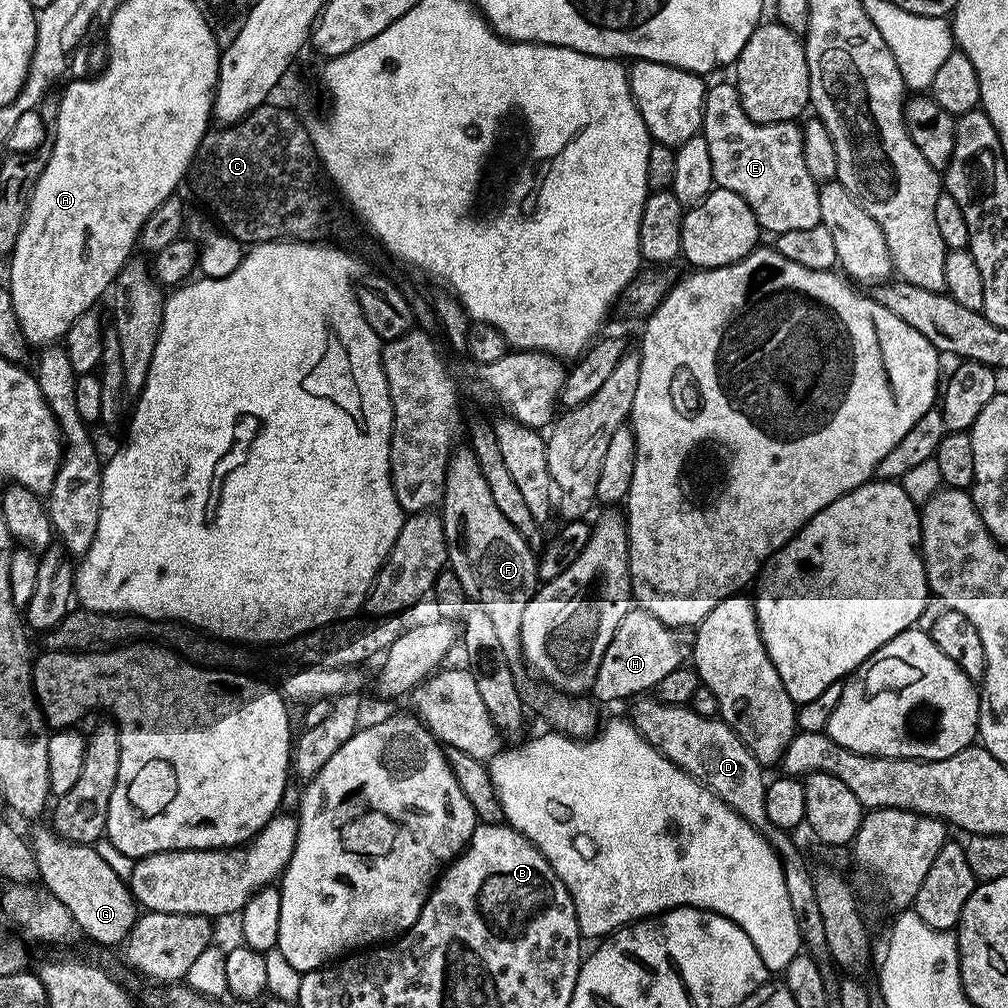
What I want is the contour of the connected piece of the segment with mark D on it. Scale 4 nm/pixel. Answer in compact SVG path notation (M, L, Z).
M640 698L630 713L632 724L674 766L689 772L694 779L705 784L726 806L730 806L746 823L754 825L770 842L780 857L782 874L786 878L786 890L790 898L790 910L794 910L794 922L800 931L803 947L809 953L820 954L826 949L826 933L822 927L822 913L818 911L818 894L814 894L813 873L785 829L774 826L766 816L765 769L750 754L750 750L738 738L732 727L719 718L698 714L691 706L670 706L655 698Z

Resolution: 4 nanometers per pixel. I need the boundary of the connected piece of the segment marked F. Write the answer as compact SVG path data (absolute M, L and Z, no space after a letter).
M468 446L457 447L448 459L443 508L450 570L458 574L465 594L483 604L486 614L490 614L502 650L509 654L519 653L522 614L538 587L538 556L526 538L498 510L486 477Z

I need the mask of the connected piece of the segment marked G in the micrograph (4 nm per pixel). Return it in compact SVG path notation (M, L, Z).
M51 827L36 828L30 835L31 848L34 858L37 860L40 871L39 883L48 889L48 893L58 898L62 906L72 916L72 923L77 929L80 928L92 940L97 940L100 944L123 945L125 938L130 934L130 930L136 924L138 915L138 905L132 899L132 889L102 858L102 854L91 844L75 844L69 840L64 840L57 832L53 832Z

